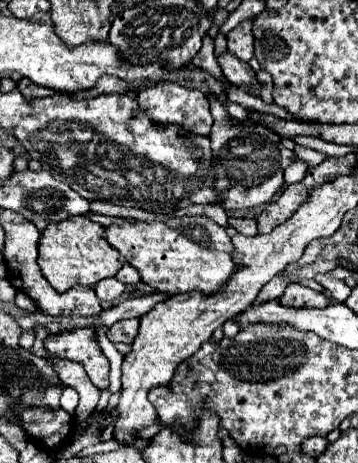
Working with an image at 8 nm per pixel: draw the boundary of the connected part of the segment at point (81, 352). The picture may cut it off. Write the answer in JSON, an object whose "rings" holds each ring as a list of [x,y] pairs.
{"rings":[[[76,328],[72,332],[46,336],[44,346],[54,356],[76,360],[76,362],[84,364],[92,384],[96,388],[108,388],[110,362],[102,354],[102,350],[96,342],[96,332],[92,328]]]}

